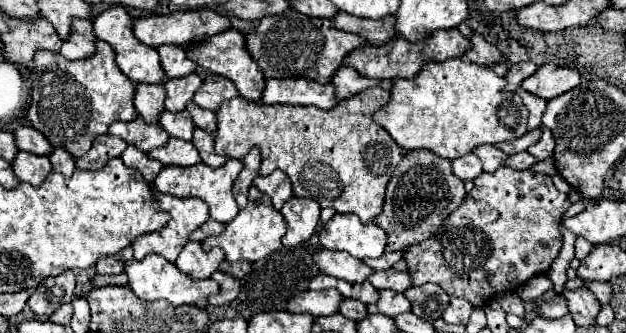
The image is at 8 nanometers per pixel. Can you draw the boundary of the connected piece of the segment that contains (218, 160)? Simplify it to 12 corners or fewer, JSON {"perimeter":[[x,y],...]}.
{"perimeter":[[193,132],[193,144],[201,160],[211,168],[227,162],[227,156],[215,154],[215,134]]}

